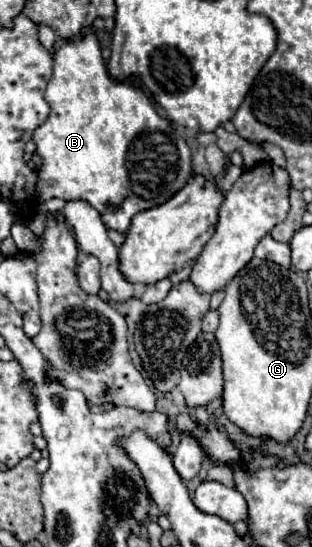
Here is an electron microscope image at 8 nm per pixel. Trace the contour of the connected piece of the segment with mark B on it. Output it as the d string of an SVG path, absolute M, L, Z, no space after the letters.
M88 34L76 42L68 40L56 50L54 72L44 98L52 112L46 124L36 128L32 136L38 146L36 152L42 160L42 170L36 182L36 194L40 200L50 200L54 196L62 200L86 200L98 210L106 228L126 234L134 214L164 204L186 186L192 174L192 154L188 144L174 132L168 120L158 116L148 96L140 88L130 82L114 82L108 76L94 34Z

